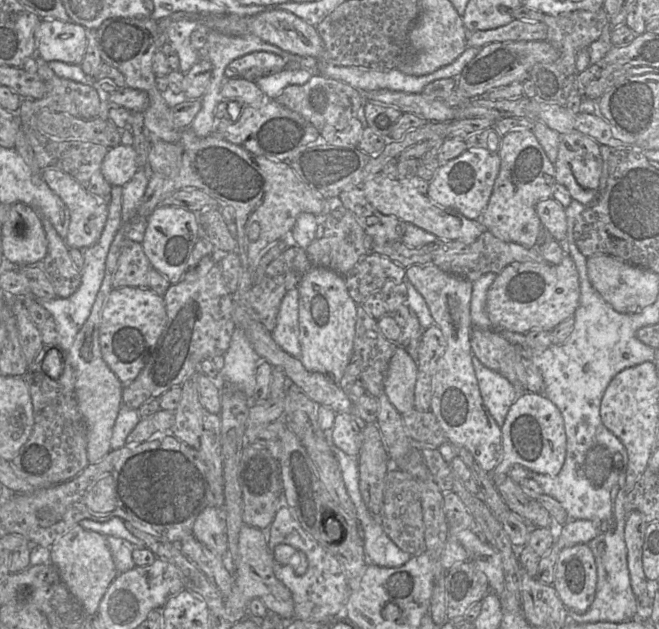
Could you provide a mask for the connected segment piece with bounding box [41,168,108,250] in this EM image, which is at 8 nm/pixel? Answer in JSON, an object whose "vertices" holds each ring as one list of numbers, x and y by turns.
{"vertices":[[45,168,41,171,41,177,49,188,62,199,69,210,70,224,67,236,64,239,67,246,83,250,95,245,101,237,107,220,108,205,102,199,87,191,73,177,58,169]]}

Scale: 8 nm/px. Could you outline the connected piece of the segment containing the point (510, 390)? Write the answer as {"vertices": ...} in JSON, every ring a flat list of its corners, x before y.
{"vertices":[[472,354,472,364,481,397,499,427,502,427,511,405,521,392,508,379,485,367]]}

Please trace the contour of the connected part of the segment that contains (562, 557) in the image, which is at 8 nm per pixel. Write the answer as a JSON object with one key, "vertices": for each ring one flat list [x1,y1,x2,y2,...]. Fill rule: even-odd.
{"vertices":[[588,544,560,550,555,564,553,587,568,610,586,612,597,588,597,566]]}

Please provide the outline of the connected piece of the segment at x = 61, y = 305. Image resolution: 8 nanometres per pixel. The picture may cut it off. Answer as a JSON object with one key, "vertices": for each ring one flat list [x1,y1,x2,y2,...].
{"vertices":[[107,255,100,256,100,264,96,261,93,272,82,269,81,283,78,289,68,298,36,299,54,319,57,331,57,345,68,351,86,320,99,292,105,276]]}

